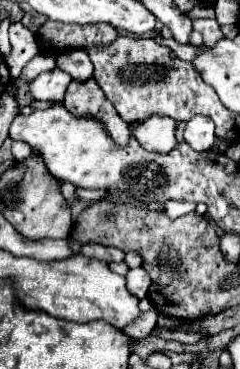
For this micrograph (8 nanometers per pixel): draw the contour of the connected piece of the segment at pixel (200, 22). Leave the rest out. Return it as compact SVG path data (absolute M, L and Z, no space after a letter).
M195 19L193 29L203 35L203 45L205 47L215 47L215 43L223 39L223 33L221 33L215 19Z

